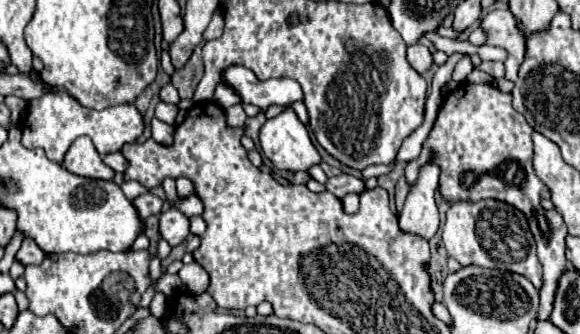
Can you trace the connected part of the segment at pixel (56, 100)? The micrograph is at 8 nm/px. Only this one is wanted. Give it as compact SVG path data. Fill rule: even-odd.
M46 91L42 97L28 101L28 113L26 119L22 121L22 145L28 149L42 147L50 161L60 163L72 141L80 135L88 135L94 141L96 151L100 155L106 155L120 151L124 143L134 143L142 135L142 131L144 131L142 115L132 103L94 111L82 107L66 91Z

